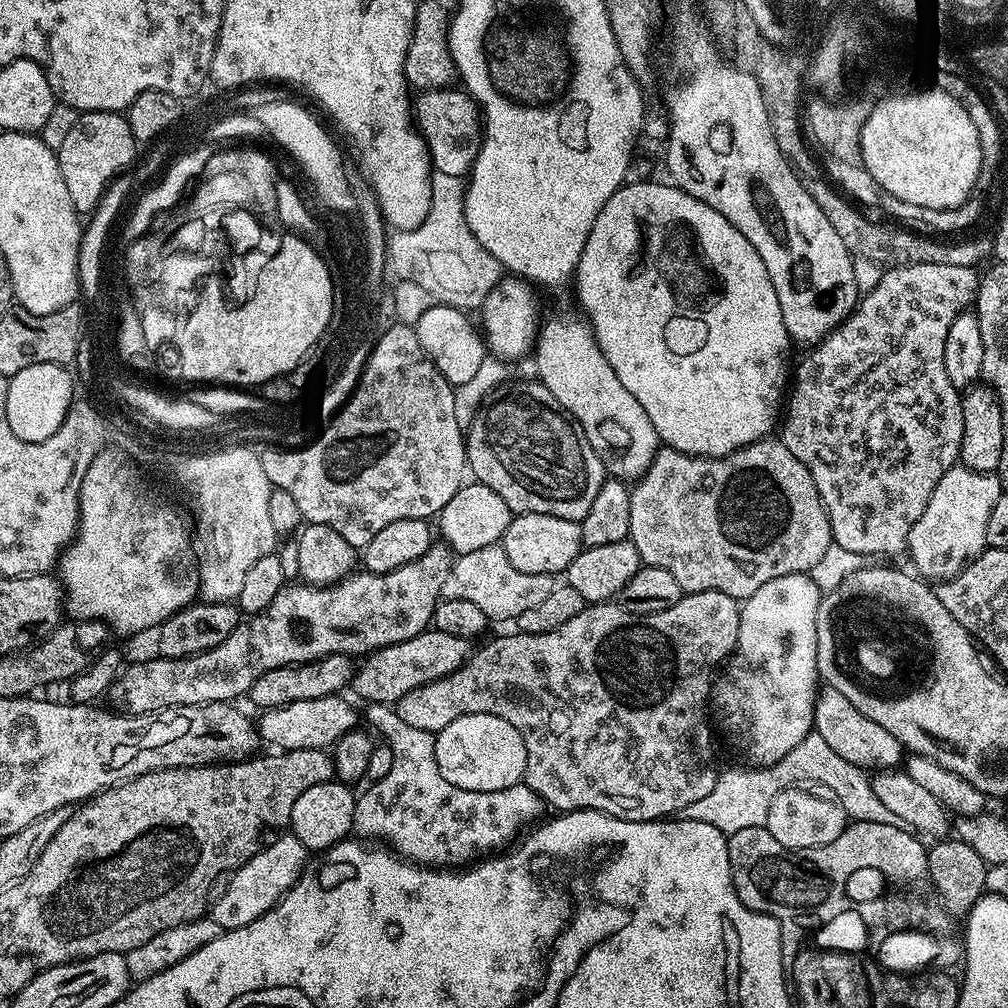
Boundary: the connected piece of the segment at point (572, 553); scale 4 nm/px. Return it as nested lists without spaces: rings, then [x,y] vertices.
[[[554,514],[513,515],[510,526],[506,530],[502,547],[506,550],[506,558],[517,570],[525,574],[546,574],[556,576],[567,573],[570,562],[581,550],[584,539],[579,523],[566,518],[554,518]]]

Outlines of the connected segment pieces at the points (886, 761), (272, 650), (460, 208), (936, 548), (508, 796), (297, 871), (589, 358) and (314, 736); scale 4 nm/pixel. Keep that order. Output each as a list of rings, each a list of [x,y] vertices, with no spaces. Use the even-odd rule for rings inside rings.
[[[827,686],[821,687],[816,697],[814,732],[820,736],[823,747],[861,770],[895,769],[906,756],[904,745],[890,734],[890,730],[878,726],[878,722],[870,722],[870,718],[866,718],[866,714],[859,712],[854,702],[850,702],[850,698]]]
[[[436,542],[426,550],[426,554],[422,554],[422,558],[411,560],[398,570],[390,572],[357,570],[344,580],[327,586],[303,582],[289,583],[259,616],[241,619],[240,625],[236,627],[234,634],[230,634],[230,638],[226,638],[226,642],[218,642],[218,646],[186,658],[171,660],[160,656],[155,658],[156,660],[144,660],[141,664],[129,663],[118,679],[109,686],[106,693],[106,700],[109,700],[107,703],[117,713],[125,716],[149,716],[151,712],[161,712],[164,708],[210,702],[236,702],[239,701],[239,696],[247,697],[250,686],[254,686],[254,682],[258,682],[258,678],[262,678],[262,674],[270,670],[321,660],[330,654],[360,658],[365,654],[377,652],[379,648],[406,642],[406,638],[414,638],[429,631],[432,615],[444,596],[446,578],[453,563],[452,549],[443,542]]]
[[[433,171],[432,173],[432,205],[430,214],[426,214],[426,222],[409,232],[397,231],[396,237],[391,237],[387,245],[387,259],[390,261],[390,268],[397,272],[401,281],[417,283],[421,288],[428,290],[433,301],[441,304],[448,304],[452,308],[461,310],[483,309],[484,300],[499,280],[502,279],[502,265],[486,246],[478,240],[466,222],[464,213],[464,193],[466,184],[463,179],[454,174],[442,174]]]
[[[963,466],[946,470],[938,486],[934,486],[934,494],[930,494],[930,502],[926,502],[922,518],[914,522],[908,535],[906,552],[912,555],[911,567],[928,582],[943,582],[960,573],[969,560],[984,551],[986,522],[1000,495],[999,475],[976,472]]]
[[[365,703],[363,707],[363,719],[365,716],[373,724],[371,727],[385,736],[383,739],[393,751],[393,761],[390,774],[387,774],[386,778],[371,781],[367,785],[369,788],[364,793],[361,791],[356,797],[352,826],[357,837],[368,842],[383,842],[397,856],[413,864],[439,866],[441,869],[448,870],[453,866],[464,866],[469,862],[503,853],[525,831],[524,823],[527,820],[536,822],[543,817],[540,815],[546,810],[545,800],[527,782],[486,793],[454,786],[453,783],[442,778],[438,768],[435,757],[436,737],[433,733],[418,730],[418,726],[406,726],[406,721],[398,718],[395,707],[391,704]]]
[[[280,834],[273,844],[266,844],[227,877],[228,885],[225,886],[224,893],[217,898],[216,905],[215,900],[211,905],[210,915],[214,922],[218,922],[221,930],[241,928],[269,912],[275,904],[280,903],[282,897],[294,886],[294,882],[298,882],[305,868],[309,867],[308,848],[302,846],[296,836]]]
[[[556,316],[553,320],[543,321],[534,349],[535,375],[539,383],[544,384],[546,390],[550,390],[550,394],[554,394],[554,398],[558,398],[558,402],[580,423],[590,446],[594,446],[605,469],[617,480],[635,482],[646,474],[646,470],[654,462],[662,444],[660,435],[654,430],[654,422],[650,422],[646,410],[642,410],[638,398],[634,398],[634,394],[630,394],[630,390],[622,386],[618,374],[614,374],[614,366],[610,366],[606,354],[602,354],[596,335],[592,332],[592,325],[587,319],[577,316]]]
[[[343,695],[327,696],[326,698],[310,698],[310,702],[294,702],[281,708],[270,708],[258,720],[258,731],[265,745],[273,744],[273,749],[302,750],[303,748],[331,749],[351,728],[357,727],[358,712],[352,709]]]

